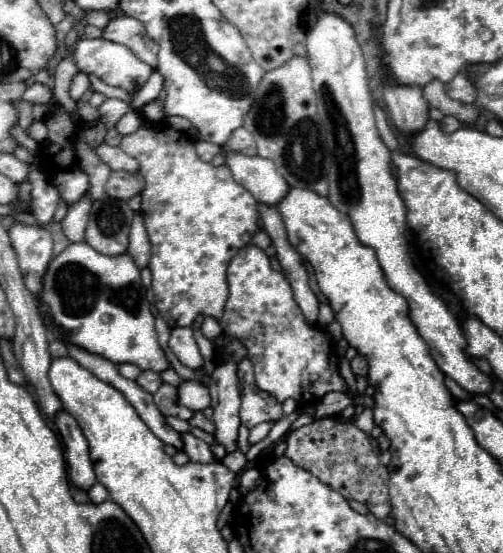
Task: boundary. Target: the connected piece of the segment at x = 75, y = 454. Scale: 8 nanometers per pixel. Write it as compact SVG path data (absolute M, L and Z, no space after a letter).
M61 410L55 418L54 424L63 438L65 444L65 460L69 466L69 478L71 484L83 492L87 492L95 482L95 472L93 472L93 464L89 458L89 446L87 440L81 432L81 428L77 426L75 418L71 418L71 414L67 414L65 410Z

